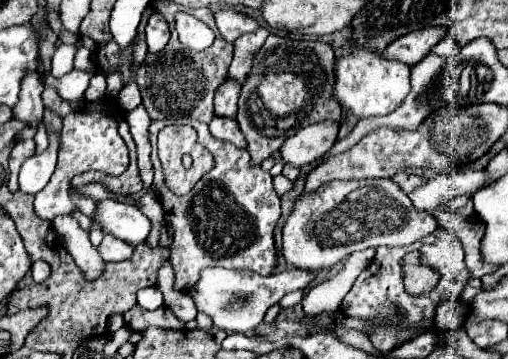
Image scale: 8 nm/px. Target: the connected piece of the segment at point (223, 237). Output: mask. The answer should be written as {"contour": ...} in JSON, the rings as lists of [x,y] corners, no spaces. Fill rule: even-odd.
{"contour":[[[162,119],[162,121],[150,121],[150,145],[152,145],[152,167],[154,167],[154,187],[160,195],[160,203],[164,209],[164,219],[166,223],[172,227],[174,231],[174,241],[172,241],[172,253],[170,253],[170,265],[174,269],[174,289],[176,291],[184,291],[190,289],[196,281],[198,281],[198,273],[204,267],[226,267],[226,269],[250,269],[256,271],[260,275],[268,275],[272,273],[272,267],[276,265],[276,249],[274,249],[274,241],[272,241],[272,231],[274,225],[280,217],[280,199],[272,189],[272,177],[268,171],[262,171],[260,167],[252,167],[250,165],[250,153],[246,149],[238,149],[228,141],[220,141],[216,137],[212,137],[212,133],[208,131],[208,123],[196,121],[196,119],[182,119],[182,123],[188,123],[196,129],[198,133],[198,143],[202,147],[206,147],[212,157],[214,157],[214,167],[194,185],[194,189],[184,195],[184,197],[176,197],[174,193],[170,193],[164,187],[164,179],[162,179],[162,167],[156,155],[156,135],[164,125],[170,125],[170,119]]]}

